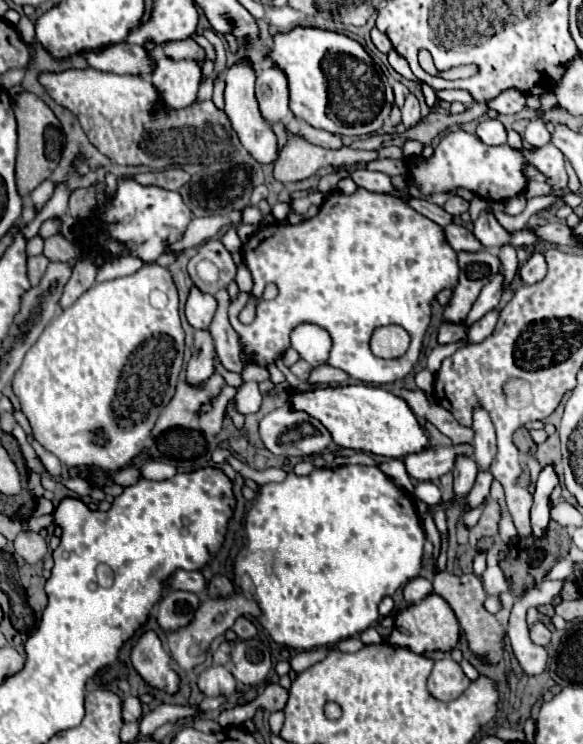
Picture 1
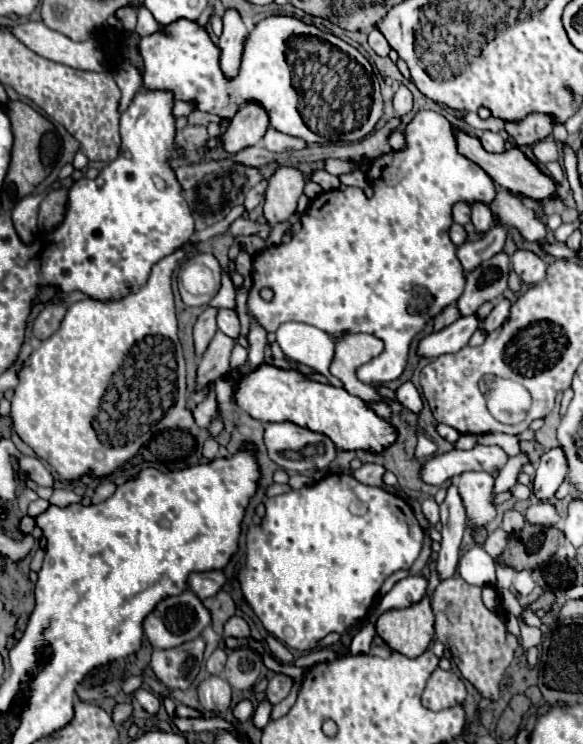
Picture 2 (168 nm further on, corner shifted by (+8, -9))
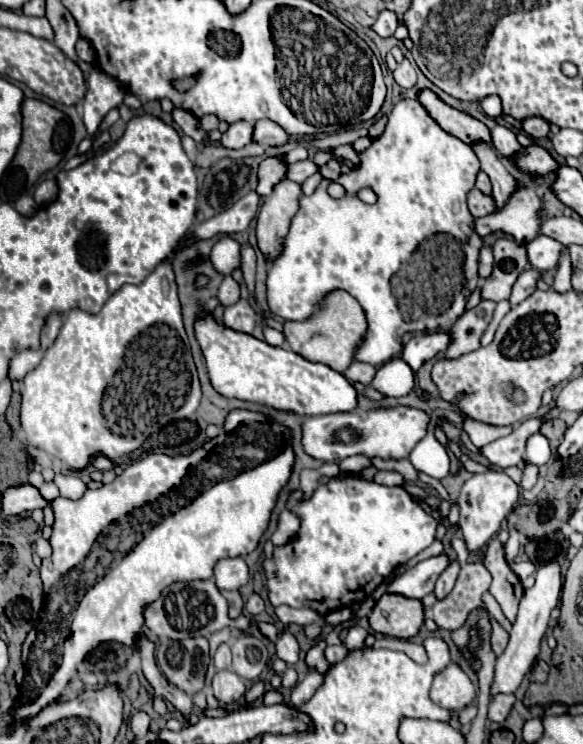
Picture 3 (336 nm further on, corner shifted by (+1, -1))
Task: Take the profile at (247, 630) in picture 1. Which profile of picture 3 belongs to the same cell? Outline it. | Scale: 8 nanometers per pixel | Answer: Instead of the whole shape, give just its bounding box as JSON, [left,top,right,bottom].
[245,594,263,616]

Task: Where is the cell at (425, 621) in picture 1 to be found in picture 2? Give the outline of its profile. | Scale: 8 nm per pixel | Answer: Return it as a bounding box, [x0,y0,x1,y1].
[376,596,434,656]

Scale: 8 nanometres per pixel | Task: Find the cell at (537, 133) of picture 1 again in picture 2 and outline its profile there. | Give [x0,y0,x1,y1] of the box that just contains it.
[532,138,558,164]

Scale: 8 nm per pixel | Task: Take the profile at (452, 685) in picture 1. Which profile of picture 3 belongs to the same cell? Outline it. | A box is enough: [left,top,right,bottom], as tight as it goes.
[431,662,475,710]

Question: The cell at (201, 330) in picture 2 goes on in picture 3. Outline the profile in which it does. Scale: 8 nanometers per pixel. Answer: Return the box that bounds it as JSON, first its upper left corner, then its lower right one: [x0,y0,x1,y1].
[217,276,239,308]

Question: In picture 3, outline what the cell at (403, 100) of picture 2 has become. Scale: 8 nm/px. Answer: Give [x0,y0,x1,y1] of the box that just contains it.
[393,60,417,88]

